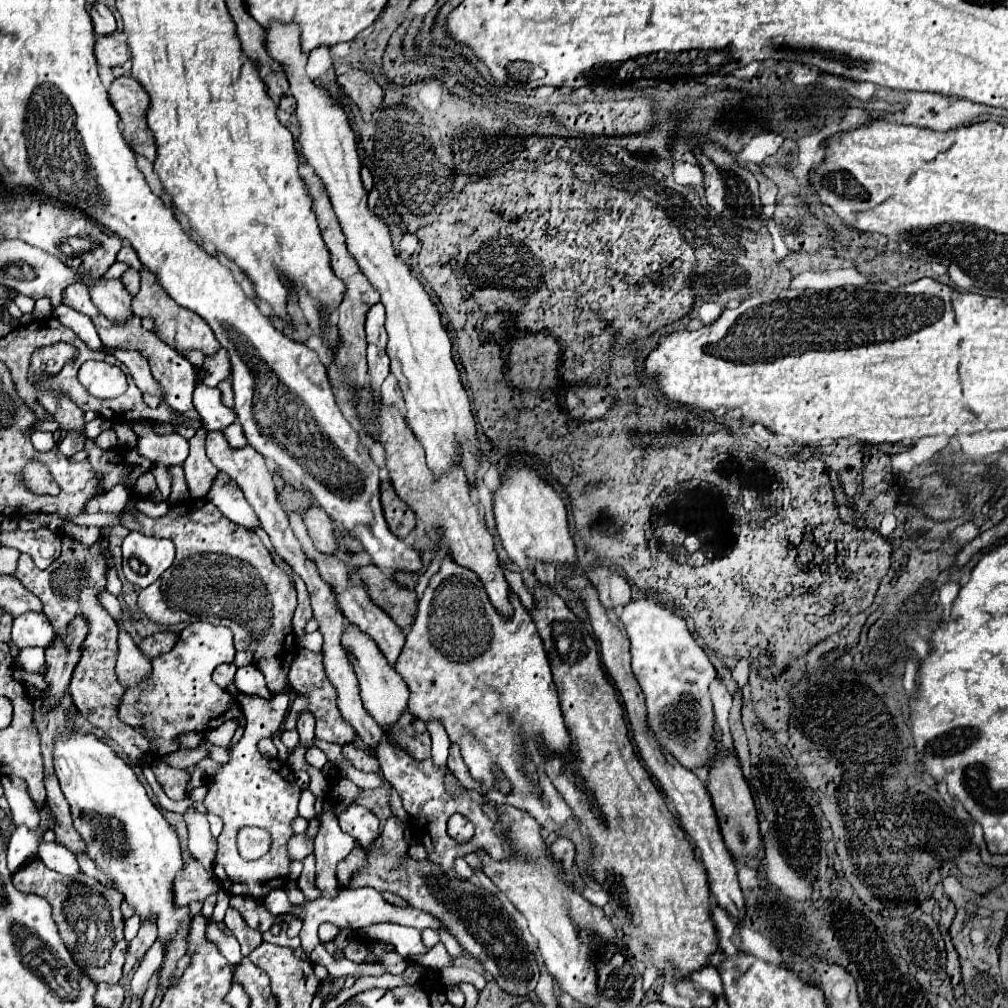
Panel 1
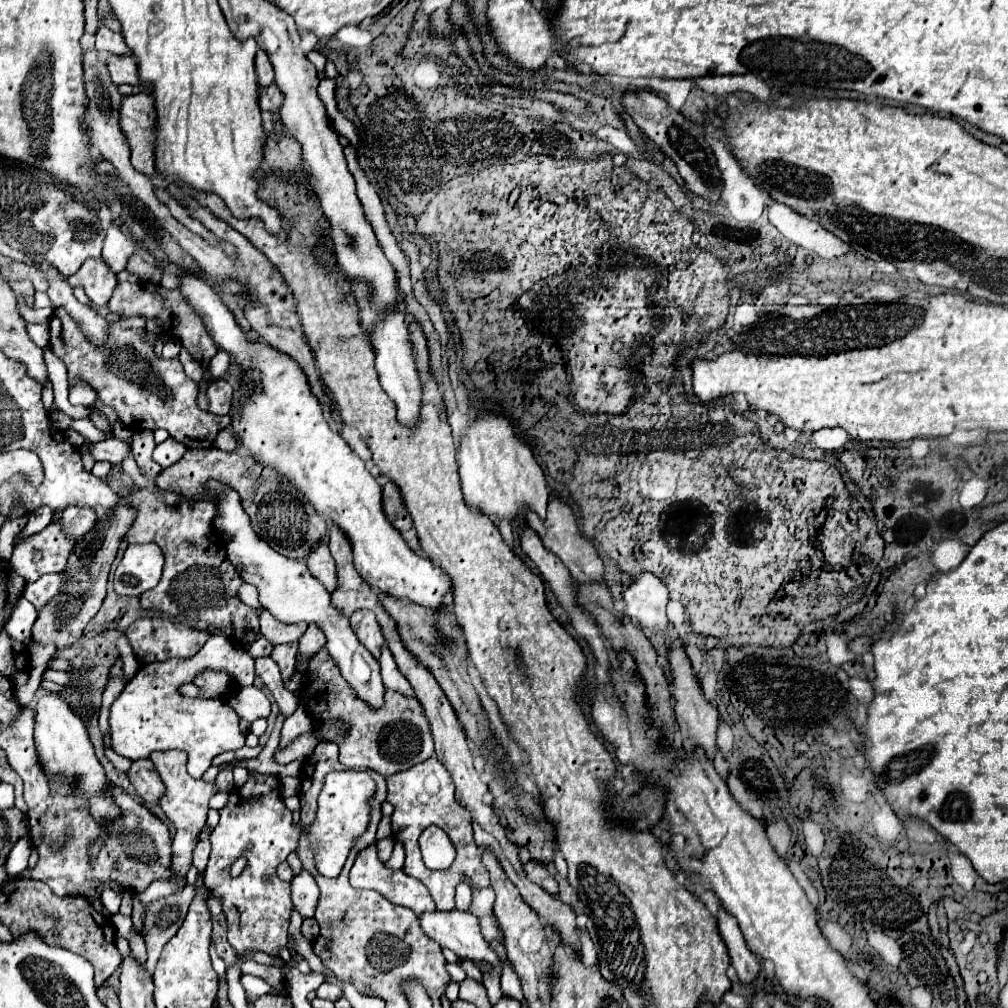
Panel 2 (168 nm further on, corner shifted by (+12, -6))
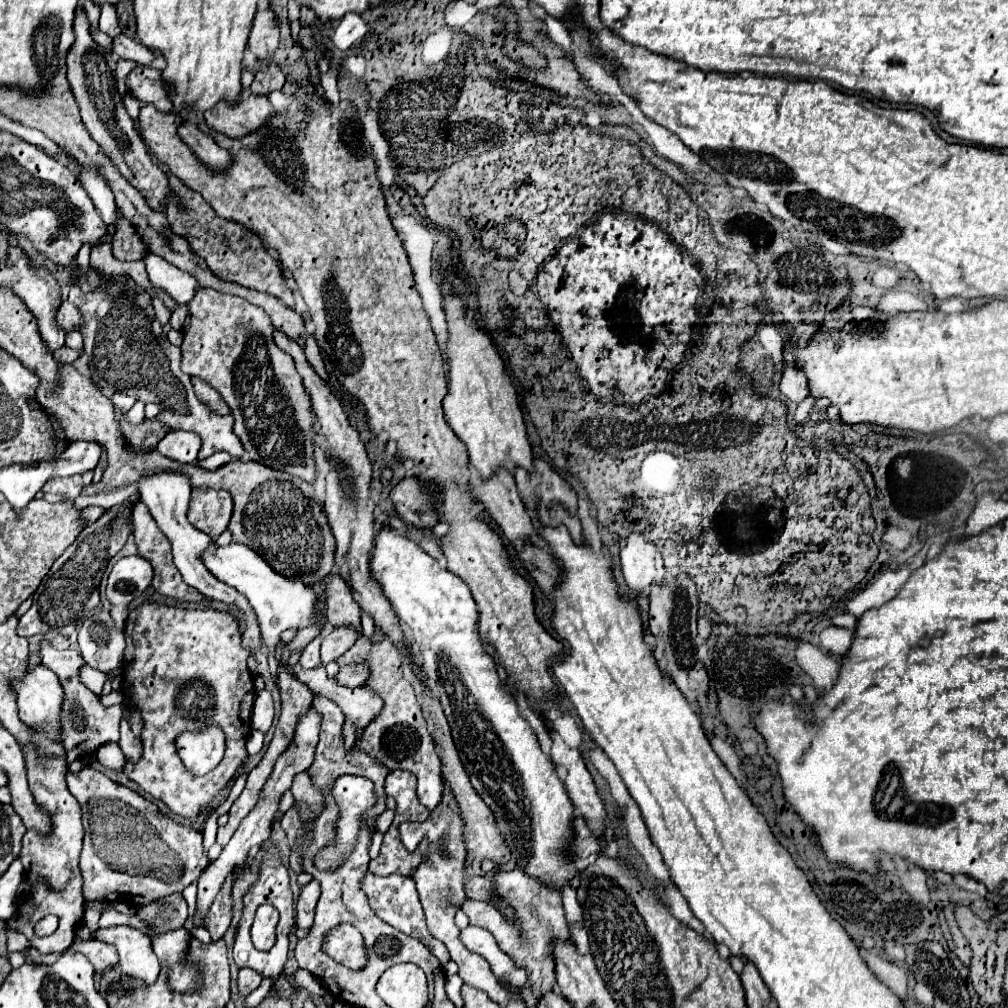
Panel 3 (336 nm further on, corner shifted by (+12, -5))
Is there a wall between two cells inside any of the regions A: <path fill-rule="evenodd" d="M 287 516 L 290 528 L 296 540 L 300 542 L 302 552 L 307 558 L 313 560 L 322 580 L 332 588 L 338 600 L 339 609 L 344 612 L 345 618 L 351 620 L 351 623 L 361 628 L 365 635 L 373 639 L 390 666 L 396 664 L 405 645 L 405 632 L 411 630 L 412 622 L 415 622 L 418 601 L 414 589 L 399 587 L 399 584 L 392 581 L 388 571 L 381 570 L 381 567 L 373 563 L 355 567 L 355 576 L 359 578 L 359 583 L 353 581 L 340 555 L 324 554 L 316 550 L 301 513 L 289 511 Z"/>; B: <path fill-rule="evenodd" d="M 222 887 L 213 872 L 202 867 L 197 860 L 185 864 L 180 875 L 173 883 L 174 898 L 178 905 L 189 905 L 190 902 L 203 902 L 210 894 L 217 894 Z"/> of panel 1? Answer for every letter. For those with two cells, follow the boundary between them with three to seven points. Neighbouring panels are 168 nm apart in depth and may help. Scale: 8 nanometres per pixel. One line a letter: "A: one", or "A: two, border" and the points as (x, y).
A: two, border (359, 583), (367, 592), (369, 598), (405, 631)
B: one

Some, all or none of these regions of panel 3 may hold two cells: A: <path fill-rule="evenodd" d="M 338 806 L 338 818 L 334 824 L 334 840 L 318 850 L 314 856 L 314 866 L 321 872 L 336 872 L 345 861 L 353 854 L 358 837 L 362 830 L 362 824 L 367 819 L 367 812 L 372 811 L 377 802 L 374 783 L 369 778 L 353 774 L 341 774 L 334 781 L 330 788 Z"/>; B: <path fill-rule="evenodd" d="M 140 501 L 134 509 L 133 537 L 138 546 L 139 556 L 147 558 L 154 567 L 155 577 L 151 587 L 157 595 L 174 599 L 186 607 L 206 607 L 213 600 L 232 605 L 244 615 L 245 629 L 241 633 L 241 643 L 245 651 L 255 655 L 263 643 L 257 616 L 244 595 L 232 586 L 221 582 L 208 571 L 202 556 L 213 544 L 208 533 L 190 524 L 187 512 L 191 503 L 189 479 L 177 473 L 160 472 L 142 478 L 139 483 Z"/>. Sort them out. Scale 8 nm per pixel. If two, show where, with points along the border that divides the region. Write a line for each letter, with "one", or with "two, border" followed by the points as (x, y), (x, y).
A: one
B: two, border (141, 500), (147, 507), (156, 526), (167, 539), (172, 561), (183, 580), (212, 600)

